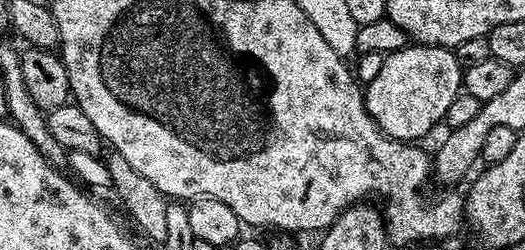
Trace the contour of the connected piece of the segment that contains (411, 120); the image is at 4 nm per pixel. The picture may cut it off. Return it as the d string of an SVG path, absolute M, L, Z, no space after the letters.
M407 45L383 58L380 73L364 87L367 114L383 135L403 141L422 141L448 113L448 105L463 90L464 69L448 47Z

